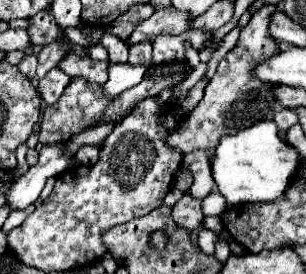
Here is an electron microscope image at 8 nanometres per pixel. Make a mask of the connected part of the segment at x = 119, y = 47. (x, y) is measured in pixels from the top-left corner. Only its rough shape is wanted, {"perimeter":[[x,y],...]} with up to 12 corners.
{"perimeter":[[106,31],[102,45],[110,61],[128,61],[128,45]]}

